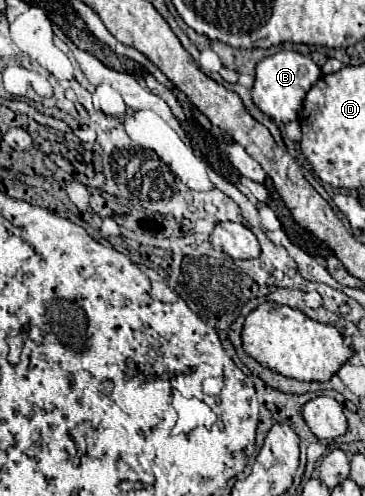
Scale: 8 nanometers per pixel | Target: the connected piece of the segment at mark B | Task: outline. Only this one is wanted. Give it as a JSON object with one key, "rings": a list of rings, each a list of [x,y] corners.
{"rings":[[[279,51],[271,57],[265,57],[263,61],[259,61],[257,69],[255,69],[255,85],[253,85],[253,103],[267,113],[273,121],[295,121],[299,117],[299,111],[303,109],[303,101],[307,91],[315,85],[315,81],[319,81],[321,77],[321,69],[313,63],[313,59],[309,55],[301,55],[299,51]]]}

